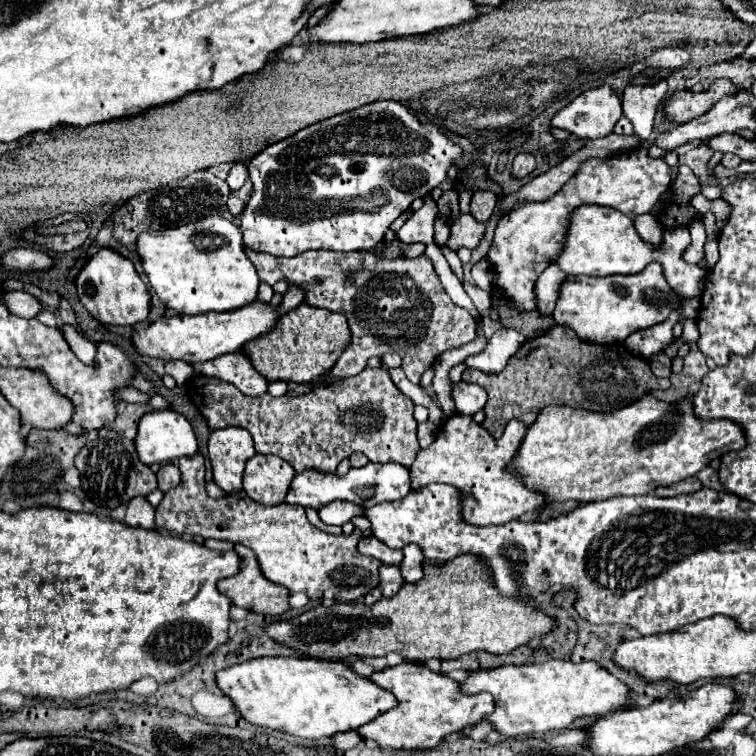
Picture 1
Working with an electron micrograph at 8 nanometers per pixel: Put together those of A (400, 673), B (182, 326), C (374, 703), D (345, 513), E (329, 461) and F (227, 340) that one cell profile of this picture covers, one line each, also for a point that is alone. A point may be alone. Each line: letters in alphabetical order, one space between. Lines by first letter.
A
B F
C
D
E

